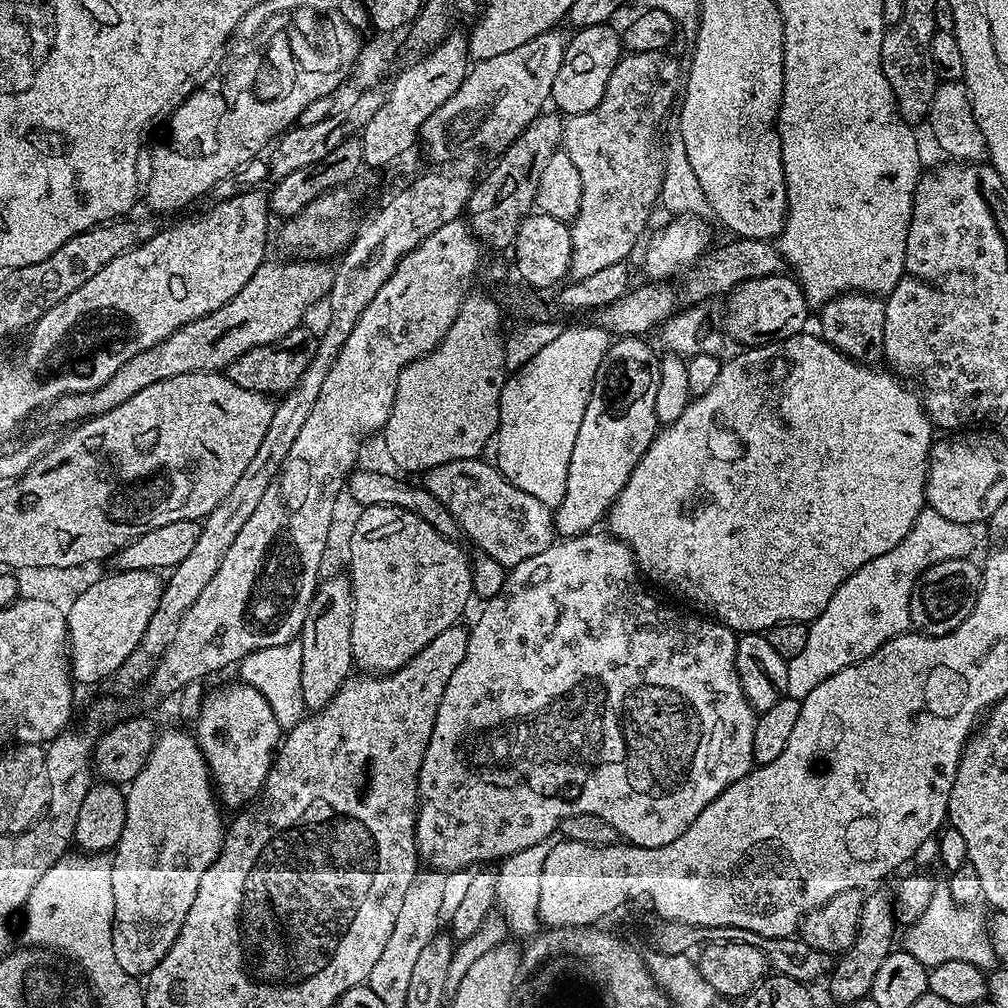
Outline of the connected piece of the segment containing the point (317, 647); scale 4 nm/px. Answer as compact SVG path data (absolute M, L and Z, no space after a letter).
M347 575L332 576L321 579L316 585L316 592L306 614L306 622L299 634L299 642L302 646L302 698L305 709L315 710L324 708L338 694L338 690L344 685L354 672L352 659L352 647L350 646L350 626L352 625L352 582Z

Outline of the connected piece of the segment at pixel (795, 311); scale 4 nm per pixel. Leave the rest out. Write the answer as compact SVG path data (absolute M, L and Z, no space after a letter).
M781 274L747 280L727 293L726 300L728 309L724 312L724 328L728 331L729 338L737 340L740 346L759 346L771 344L774 340L788 340L791 336L801 335L807 329L804 327L808 324L810 305L799 283L791 275Z

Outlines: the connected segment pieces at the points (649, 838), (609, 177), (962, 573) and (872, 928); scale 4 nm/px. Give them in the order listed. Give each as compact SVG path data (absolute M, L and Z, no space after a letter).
M593 530L584 532L580 536L557 539L548 549L542 551L542 554L534 554L534 558L526 558L526 562L518 562L505 575L502 590L498 590L498 594L494 598L486 601L483 605L484 609L480 612L480 617L476 620L476 625L471 625L466 646L466 658L462 658L458 670L454 670L454 674L450 674L450 682L446 682L446 690L442 690L442 702L438 706L438 714L434 718L434 730L430 734L426 754L422 758L418 780L420 798L416 809L416 851L419 859L423 863L424 860L428 863L426 865L429 869L443 874L451 874L450 872L456 872L459 868L469 867L468 869L471 869L473 866L483 865L480 864L483 860L503 861L506 856L518 854L518 850L526 850L526 846L545 843L549 839L548 835L559 829L561 821L580 814L594 814L605 819L614 828L617 837L629 844L637 844L640 848L666 846L670 842L674 842L674 838L678 838L684 833L692 825L694 818L698 818L698 814L702 814L702 810L706 810L706 806L710 806L710 802L714 802L714 798L718 798L718 794L722 794L722 790L726 790L731 784L743 778L747 772L752 771L754 767L754 726L758 713L746 698L738 678L738 670L736 669L737 633L720 621L703 614L697 614L695 611L685 610L683 607L680 607L681 609L667 608L658 597L651 596L644 589L643 583L645 584L642 573L636 567L636 559L632 551L628 549L628 545L623 544L621 540L604 530Z
M667 51L628 52L621 55L614 66L614 74L610 74L610 82L606 82L606 94L602 94L602 102L598 102L594 110L586 110L586 114L574 114L564 120L562 151L570 154L582 180L582 202L578 206L578 214L570 221L572 257L568 270L573 281L590 278L590 274L606 266L625 263L648 224L652 203L656 204L660 199L664 161L661 145L656 145L656 131L672 99L674 104L682 88L682 64L680 68L679 62L668 55Z
M947 560L931 564L916 580L914 590L910 594L910 618L912 628L917 633L926 636L945 636L950 634L974 610L980 593L980 573L982 571L979 563L967 560Z
M876 886L865 895L860 925L856 927L856 937L852 947L839 957L840 960L831 965L830 975L827 977L828 988L838 1003L851 1006L855 1000L863 1000L871 993L874 986L874 978L878 975L878 969L882 962L894 950L892 939L898 936L898 921L894 907L894 896L884 886Z

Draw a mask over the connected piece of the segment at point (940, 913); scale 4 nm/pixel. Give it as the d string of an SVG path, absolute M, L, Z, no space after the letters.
M937 887L935 894L930 898L930 906L926 906L926 910L922 910L915 922L903 929L903 951L918 958L918 962L922 962L927 969L942 962L974 962L974 966L991 969L997 963L996 955L988 937L985 917L980 917L976 911L975 907L956 902L948 887Z

